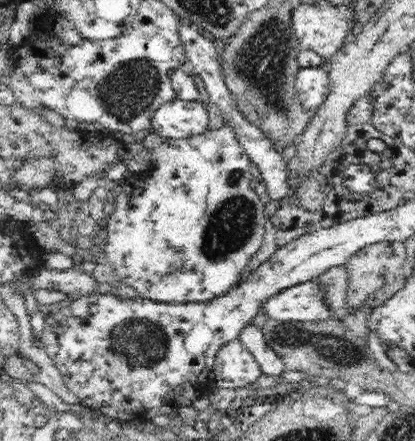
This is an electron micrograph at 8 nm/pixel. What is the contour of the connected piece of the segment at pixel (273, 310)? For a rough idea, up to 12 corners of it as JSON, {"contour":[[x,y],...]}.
{"contour":[[319,278],[296,284],[263,307],[281,322],[338,318]]}

